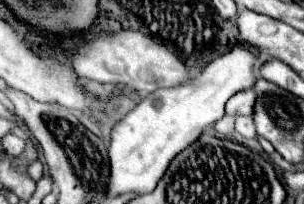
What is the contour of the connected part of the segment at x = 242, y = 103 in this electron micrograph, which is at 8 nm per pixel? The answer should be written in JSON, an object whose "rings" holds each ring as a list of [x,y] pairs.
{"rings":[[[241,90],[239,94],[233,94],[227,102],[227,116],[239,116],[239,114],[253,114],[255,104],[255,92],[253,90]]]}

